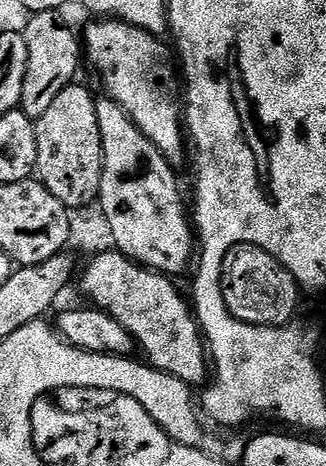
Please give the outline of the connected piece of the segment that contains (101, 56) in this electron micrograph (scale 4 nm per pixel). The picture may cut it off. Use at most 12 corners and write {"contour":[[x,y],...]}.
{"contour":[[124,20],[81,36],[110,99],[172,166],[183,160],[170,47]]}

